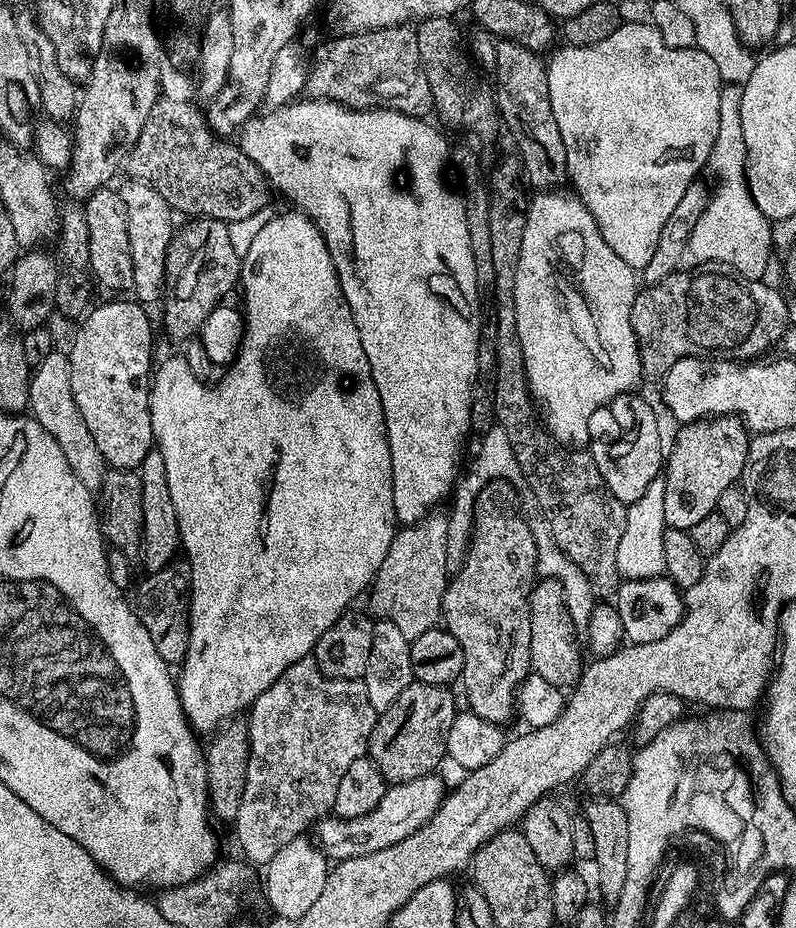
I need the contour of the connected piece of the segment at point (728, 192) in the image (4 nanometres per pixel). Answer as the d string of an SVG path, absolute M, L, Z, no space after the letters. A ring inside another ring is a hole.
M724 84L720 89L718 138L714 138L714 146L706 165L709 173L716 172L716 188L714 184L702 218L698 218L698 222L694 222L694 230L690 230L683 267L691 270L697 266L727 266L739 276L764 280L768 263L772 260L774 224L762 215L758 206L754 206L744 173L748 168L748 155L746 137L742 135L743 93L743 87L738 84Z

